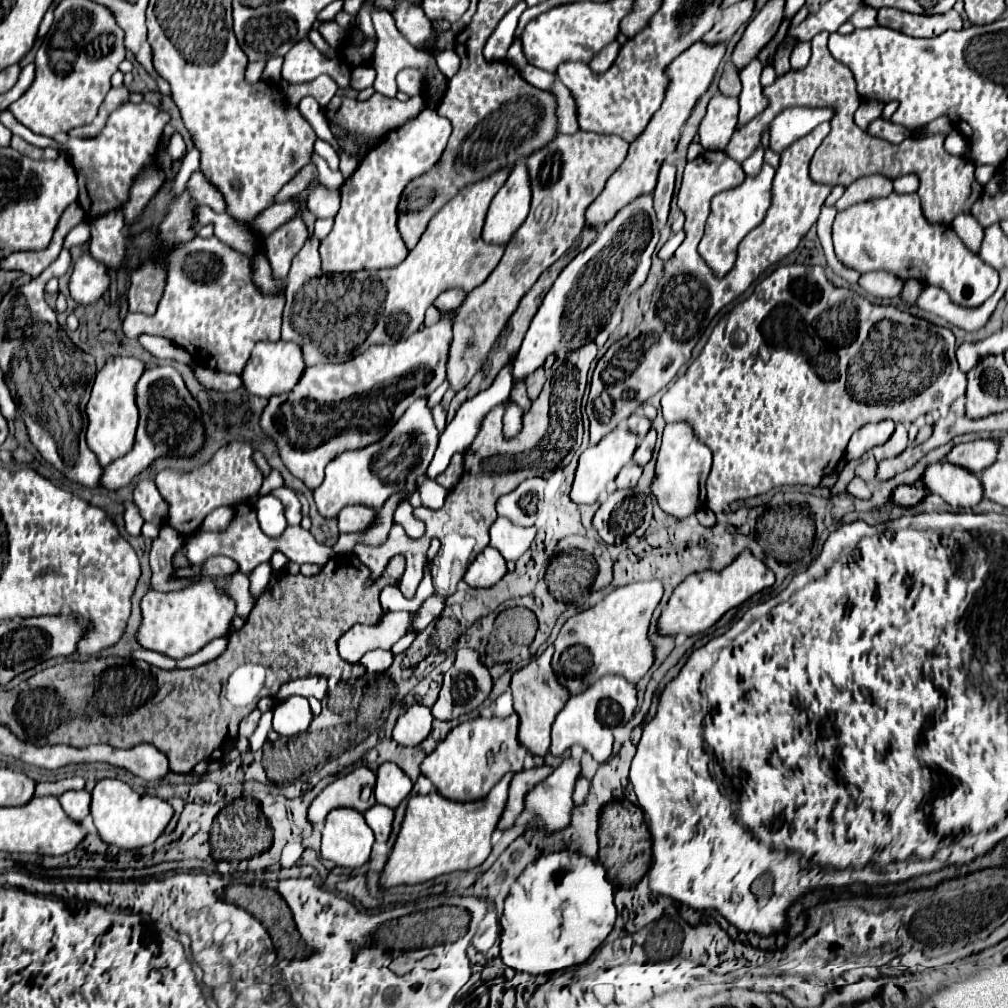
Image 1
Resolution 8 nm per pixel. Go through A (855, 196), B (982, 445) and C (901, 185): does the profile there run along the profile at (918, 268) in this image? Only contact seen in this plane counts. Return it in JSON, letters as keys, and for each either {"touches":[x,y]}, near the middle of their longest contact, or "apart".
{"A":{"touches":[865,200]},"B":"apart","C":{"touches":[905,194]}}

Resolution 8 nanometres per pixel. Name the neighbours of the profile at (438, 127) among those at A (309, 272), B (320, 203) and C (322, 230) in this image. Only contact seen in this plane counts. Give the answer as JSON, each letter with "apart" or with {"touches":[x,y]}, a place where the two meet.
{"A":{"touches":[367,269]},"B":{"touches":[339,204]},"C":{"touches":[330,231]}}

